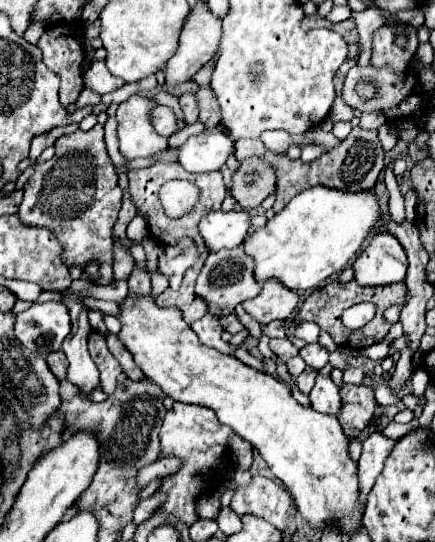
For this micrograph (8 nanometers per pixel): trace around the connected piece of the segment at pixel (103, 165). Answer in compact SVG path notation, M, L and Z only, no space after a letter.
M95 125L89 131L77 129L71 135L63 135L55 141L55 155L37 165L35 173L25 183L25 197L19 207L21 221L25 225L47 227L55 233L63 245L63 259L67 267L83 267L87 261L97 259L101 263L101 285L113 281L113 241L111 231L121 209L121 187L117 183L115 165L111 163L103 139L103 125Z

